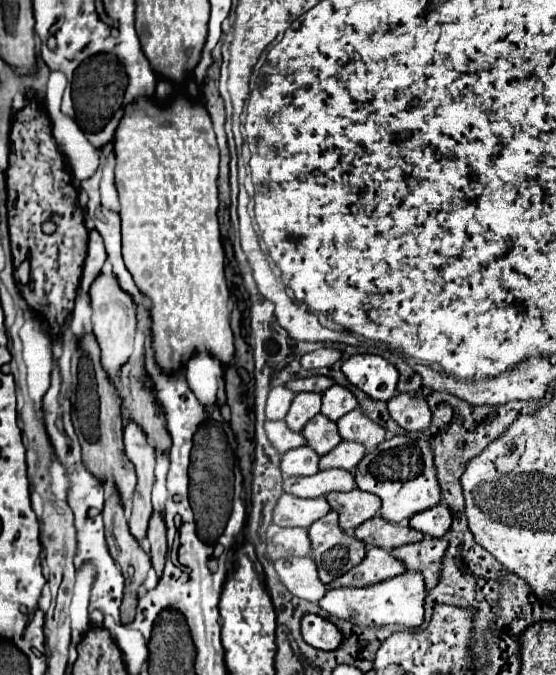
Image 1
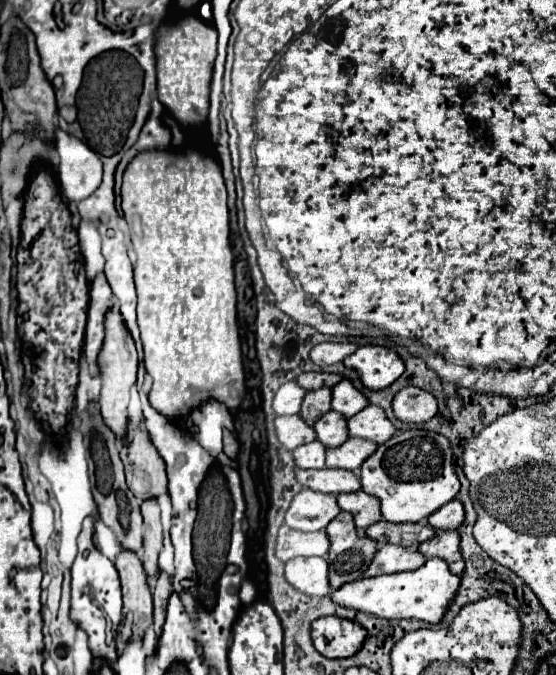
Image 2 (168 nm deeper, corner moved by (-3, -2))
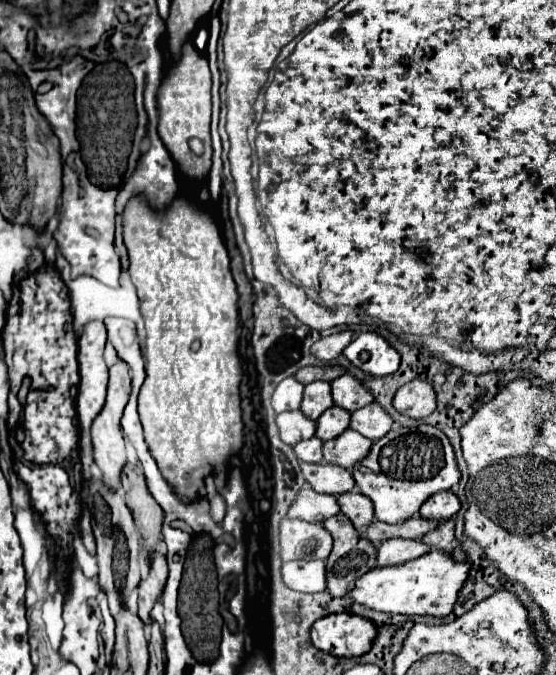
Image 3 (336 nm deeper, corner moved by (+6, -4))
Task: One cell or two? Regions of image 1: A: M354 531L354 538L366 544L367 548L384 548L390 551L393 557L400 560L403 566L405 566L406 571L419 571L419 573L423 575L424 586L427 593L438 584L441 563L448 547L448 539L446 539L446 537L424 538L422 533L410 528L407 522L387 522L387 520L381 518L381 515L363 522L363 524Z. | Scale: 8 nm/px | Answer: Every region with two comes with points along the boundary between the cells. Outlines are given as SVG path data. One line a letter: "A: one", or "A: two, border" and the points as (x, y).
A: two, border (424, 539), (399, 545), (389, 550)

